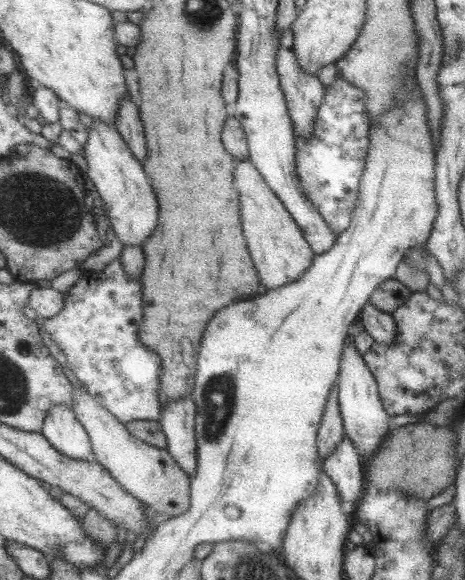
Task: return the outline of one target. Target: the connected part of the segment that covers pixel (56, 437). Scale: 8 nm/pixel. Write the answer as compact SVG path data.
M69 405L51 410L44 433L61 453L81 460L95 461L96 453L89 430L79 420L78 413Z

